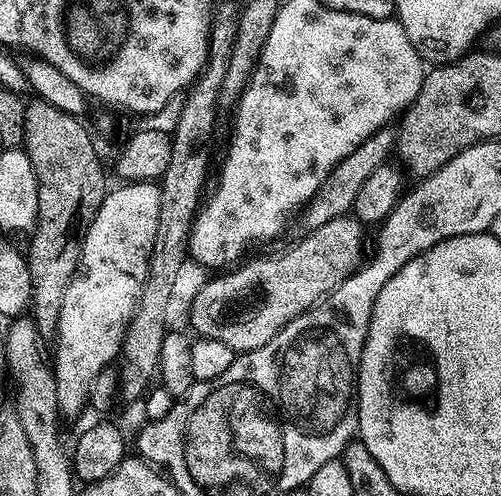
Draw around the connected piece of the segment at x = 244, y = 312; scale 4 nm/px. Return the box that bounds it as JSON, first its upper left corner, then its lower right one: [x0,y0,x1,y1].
[190,214,365,353]

